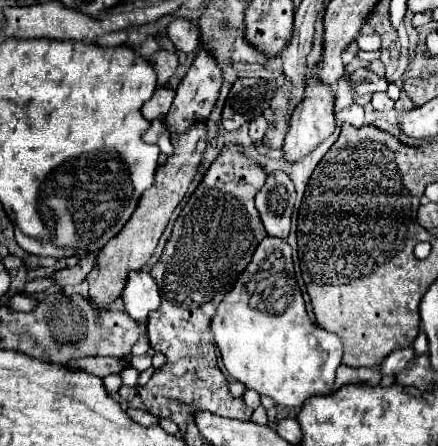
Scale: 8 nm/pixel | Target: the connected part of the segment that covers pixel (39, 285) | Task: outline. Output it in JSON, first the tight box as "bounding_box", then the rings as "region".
{"bounding_box":[21,276,53,296],"region":[[[43,276],[43,278],[37,278],[37,280],[29,280],[29,282],[23,286],[21,294],[25,294],[25,296],[31,296],[33,292],[43,292],[43,290],[51,288],[53,284],[51,284],[51,280],[47,280],[47,278],[49,278],[49,276]]]}

